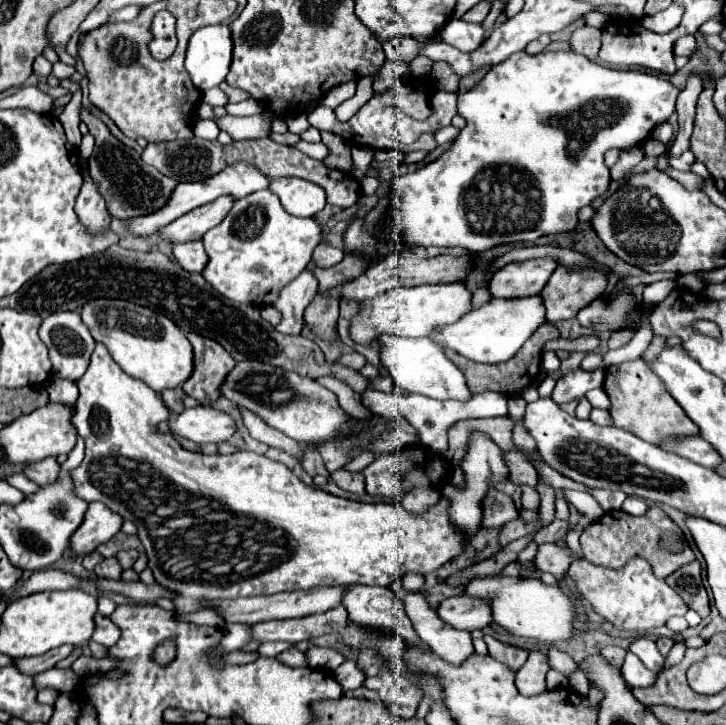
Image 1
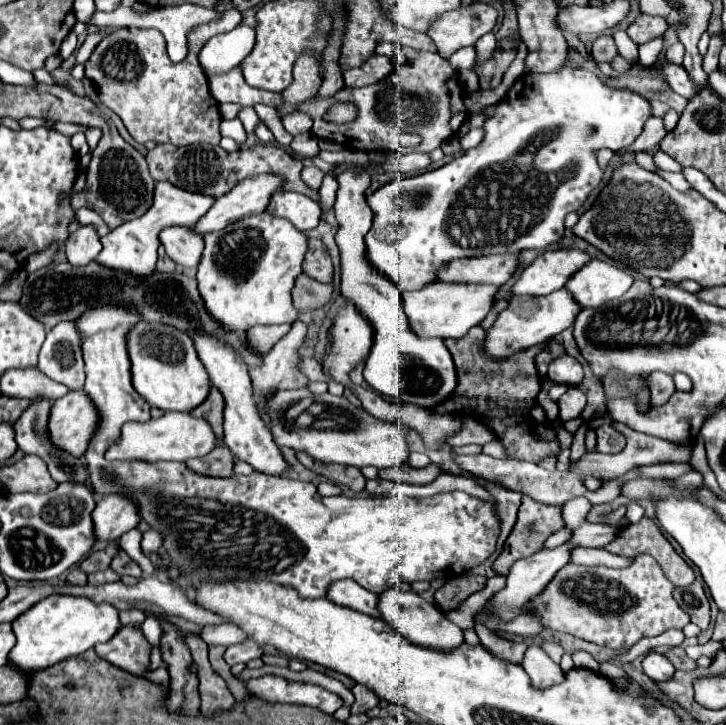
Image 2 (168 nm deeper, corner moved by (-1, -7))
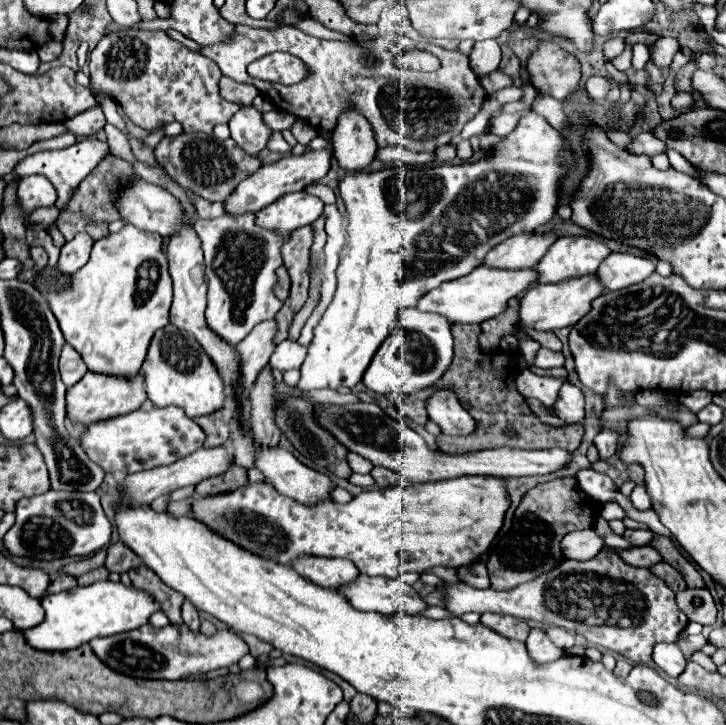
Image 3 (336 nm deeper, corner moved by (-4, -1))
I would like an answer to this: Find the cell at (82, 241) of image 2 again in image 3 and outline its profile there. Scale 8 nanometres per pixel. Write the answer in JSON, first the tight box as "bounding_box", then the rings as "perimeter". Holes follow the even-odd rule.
{"bounding_box":[56,232,94,276],"perimeter":[[[80,232],[80,234],[76,234],[74,240],[66,242],[62,246],[62,252],[60,252],[60,258],[56,264],[58,274],[60,276],[72,276],[74,272],[78,272],[88,262],[92,244],[94,242],[86,232]]]}

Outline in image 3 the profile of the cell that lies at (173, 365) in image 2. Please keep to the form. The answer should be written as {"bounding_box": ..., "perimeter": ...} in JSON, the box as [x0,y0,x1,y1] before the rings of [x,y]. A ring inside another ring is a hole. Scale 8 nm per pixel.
{"bounding_box":[142,324,224,418],"perimeter":[[[172,324],[158,330],[152,338],[148,356],[142,364],[148,398],[158,406],[180,406],[190,418],[208,416],[224,406],[224,382],[204,348],[192,334],[180,332]]]}

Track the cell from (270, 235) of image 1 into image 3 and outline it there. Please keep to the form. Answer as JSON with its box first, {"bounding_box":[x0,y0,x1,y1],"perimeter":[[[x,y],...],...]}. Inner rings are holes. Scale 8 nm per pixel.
{"bounding_box":[194,212,284,344],"perimeter":[[[252,212],[244,214],[226,214],[214,220],[196,220],[194,230],[202,240],[204,260],[206,260],[206,280],[208,280],[208,308],[206,308],[206,324],[216,336],[220,336],[226,344],[238,344],[248,336],[248,332],[262,320],[272,320],[280,310],[282,302],[274,296],[272,288],[276,284],[276,268],[282,266],[280,248],[284,240],[274,232],[258,228]]]}

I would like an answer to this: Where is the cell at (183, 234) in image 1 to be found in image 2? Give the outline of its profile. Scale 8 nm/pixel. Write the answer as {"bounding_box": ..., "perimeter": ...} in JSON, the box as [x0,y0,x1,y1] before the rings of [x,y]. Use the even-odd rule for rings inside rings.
{"bounding_box":[193,174,281,234],"perimeter":[[[261,174],[255,178],[247,178],[241,186],[233,188],[229,194],[223,194],[215,200],[211,210],[193,224],[197,234],[211,234],[223,230],[229,222],[237,222],[245,216],[259,214],[267,208],[269,198],[275,190],[279,190],[281,178],[275,174]]]}

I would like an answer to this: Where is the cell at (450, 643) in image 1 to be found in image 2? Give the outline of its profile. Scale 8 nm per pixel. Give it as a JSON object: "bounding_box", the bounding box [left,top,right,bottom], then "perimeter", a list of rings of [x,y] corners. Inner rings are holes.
{"bounding_box":[379,588,465,652],"perimeter":[[[389,588],[383,594],[379,594],[379,612],[383,614],[383,620],[387,624],[391,624],[399,634],[403,634],[413,644],[449,652],[465,642],[463,630],[457,624],[449,622],[435,604],[429,604],[427,600],[423,600],[419,594],[411,590],[403,592],[401,588]]]}

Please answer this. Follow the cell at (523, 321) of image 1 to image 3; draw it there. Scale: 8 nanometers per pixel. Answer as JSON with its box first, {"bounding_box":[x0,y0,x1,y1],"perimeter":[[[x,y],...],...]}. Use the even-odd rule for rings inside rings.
{"bounding_box":[520,274,606,330],"perimeter":[[[596,274],[578,276],[560,284],[538,284],[530,288],[520,300],[520,324],[534,326],[536,330],[556,330],[564,326],[574,326],[592,308],[592,300],[596,300],[604,290],[606,288],[604,284],[600,284]]]}

